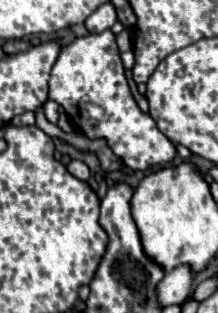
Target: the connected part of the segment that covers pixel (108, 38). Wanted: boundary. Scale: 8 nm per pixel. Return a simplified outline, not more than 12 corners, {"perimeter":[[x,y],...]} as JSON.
{"perimeter":[[106,30],[62,46],[48,98],[132,170],[176,158]]}

